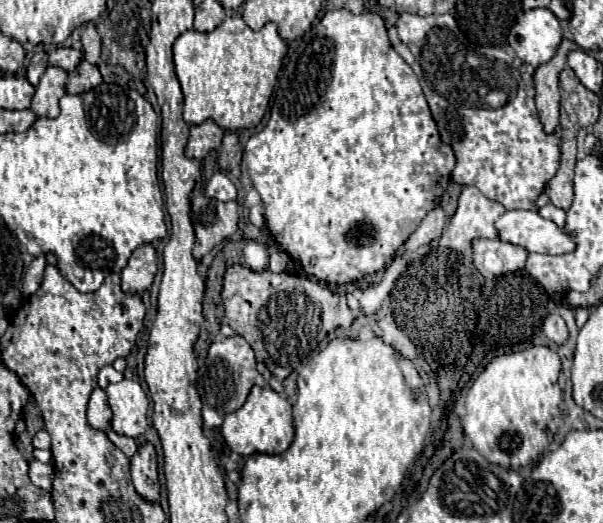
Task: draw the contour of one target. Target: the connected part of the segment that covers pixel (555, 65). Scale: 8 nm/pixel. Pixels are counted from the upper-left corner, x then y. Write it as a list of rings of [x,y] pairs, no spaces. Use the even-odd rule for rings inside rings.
[[[563,39],[551,61],[541,65],[534,74],[534,88],[537,91],[535,103],[539,109],[541,123],[547,133],[553,133],[559,125],[559,73],[565,69],[567,53],[577,45]]]

